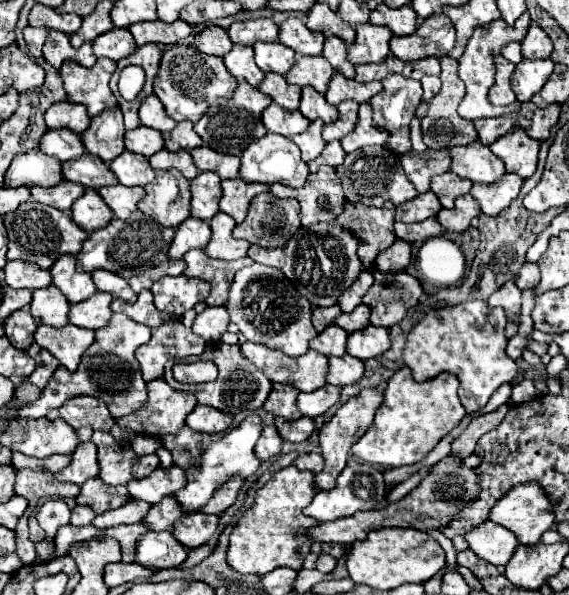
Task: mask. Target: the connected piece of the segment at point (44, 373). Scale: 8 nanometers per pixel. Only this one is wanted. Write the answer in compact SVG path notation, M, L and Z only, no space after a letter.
M31 344L27 352L29 352L29 356L37 362L37 368L35 368L35 372L33 372L31 376L25 378L25 382L35 384L39 390L43 390L43 388L47 386L49 378L53 376L53 372L57 370L59 362L55 360L55 356L51 356L51 352L47 352L45 348L39 348L39 344Z

